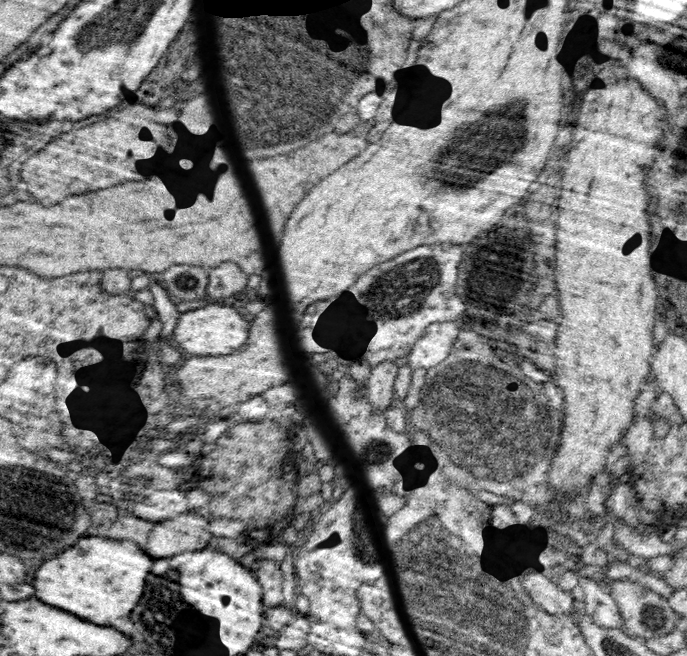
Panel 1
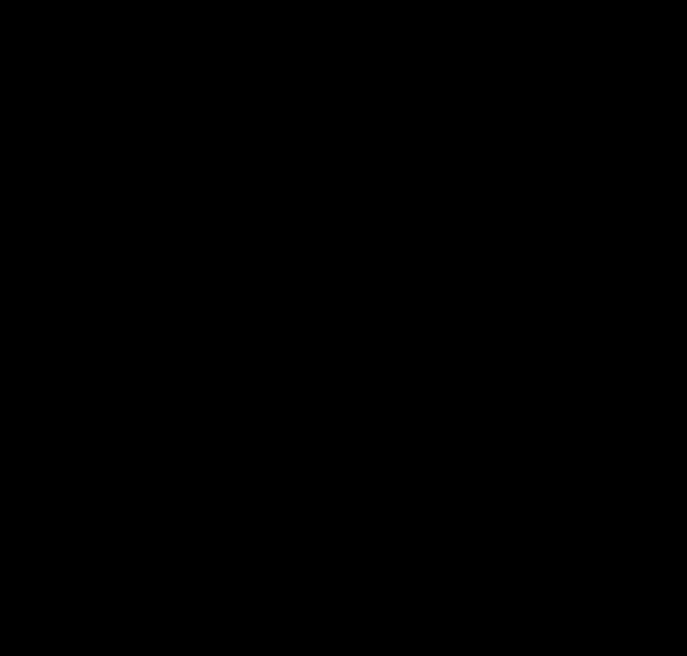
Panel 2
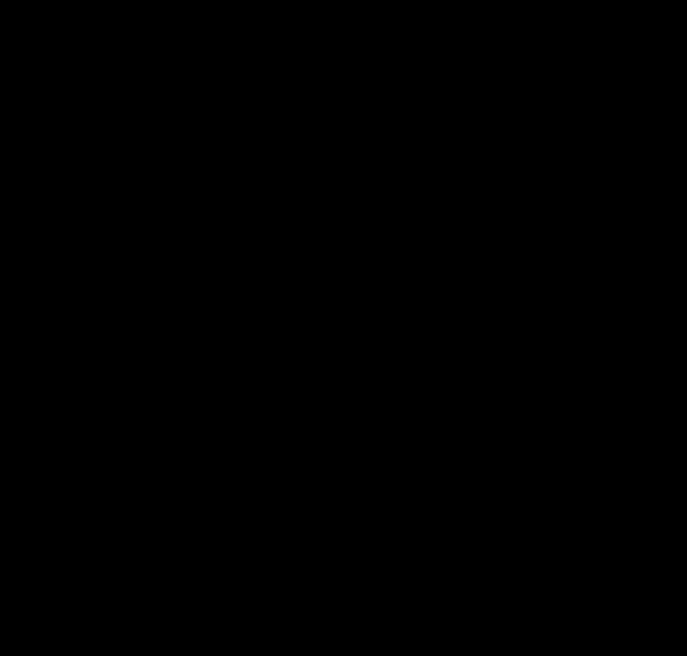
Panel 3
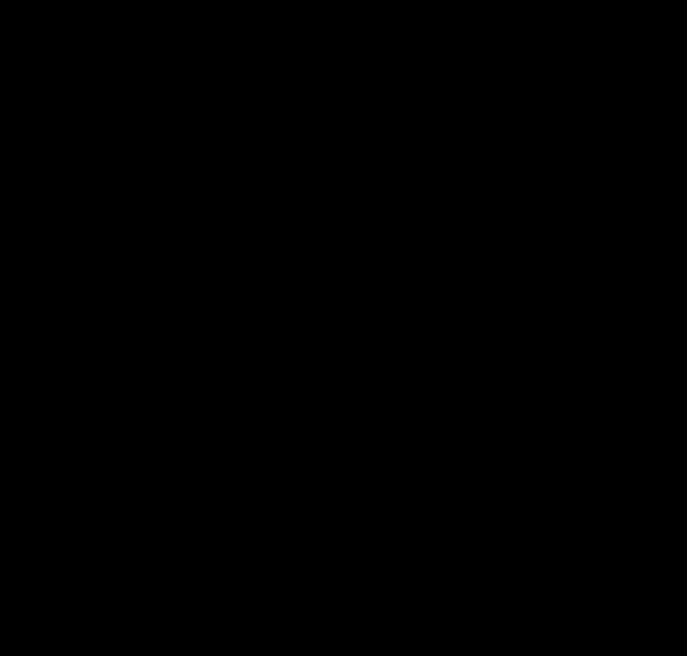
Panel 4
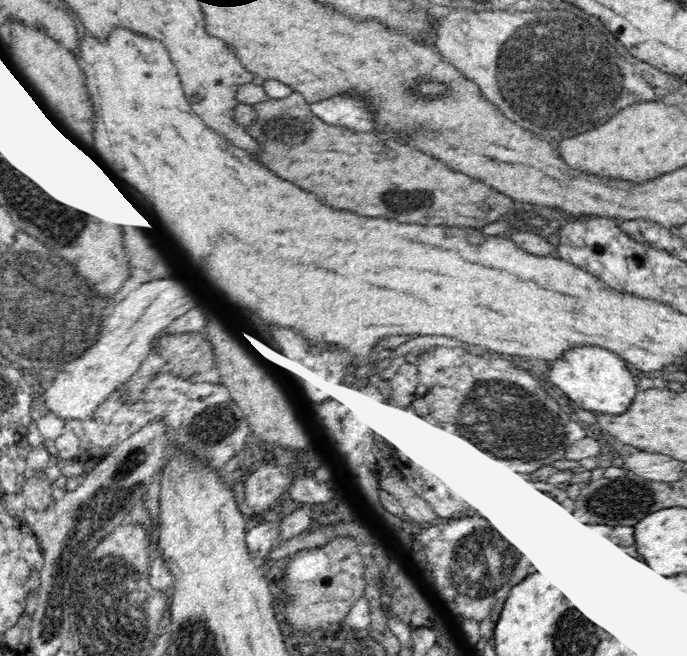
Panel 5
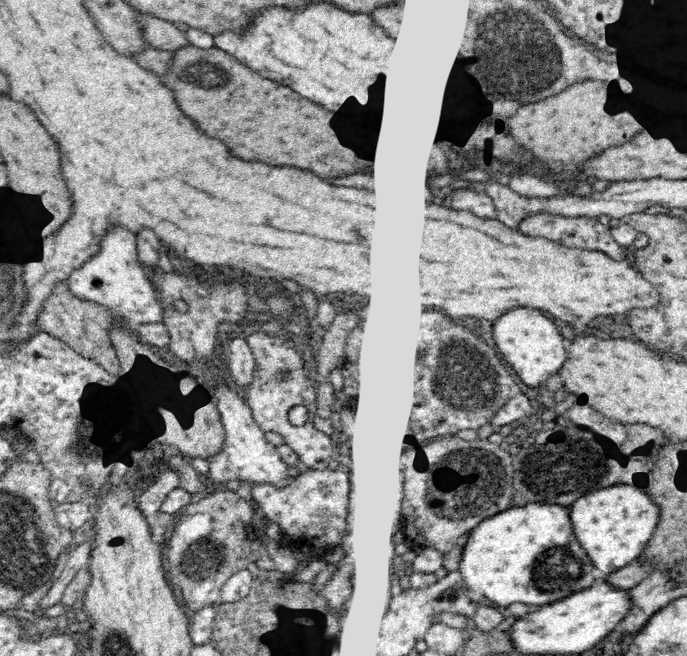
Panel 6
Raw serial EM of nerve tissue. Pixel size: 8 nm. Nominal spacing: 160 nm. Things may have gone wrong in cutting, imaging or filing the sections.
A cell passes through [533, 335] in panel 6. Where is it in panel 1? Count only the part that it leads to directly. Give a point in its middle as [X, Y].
[215, 330]

